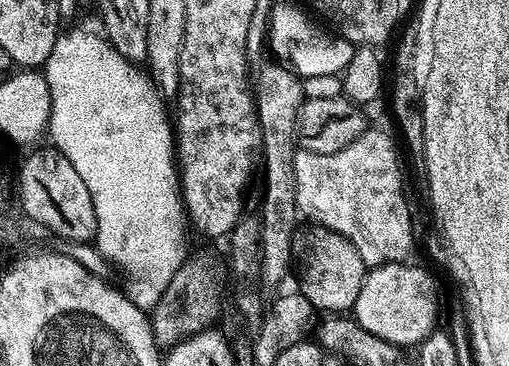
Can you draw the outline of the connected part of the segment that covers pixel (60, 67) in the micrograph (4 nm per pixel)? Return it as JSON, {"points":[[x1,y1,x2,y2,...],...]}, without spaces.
{"points":[[81,28,75,29,74,32,62,31,58,35,51,54,44,62,43,73,51,92,51,112,47,136,52,147,58,148,67,158,67,162,71,162,71,166,75,166,75,171,79,174,79,178,83,178,87,190,91,190,91,202,95,206,95,218,97,219,96,248,109,260,110,265,117,267,118,264,119,267,130,272,131,275,137,276,138,284,133,284,130,288,127,288,127,295,130,300,135,302,135,306,151,310,159,302,159,298,163,298,163,290,167,290,171,278,175,278,175,274,187,260,187,256,185,256,187,214,183,209,178,176,179,166,175,161,175,134,171,129,170,117,168,120,165,114,163,97,158,92,157,87,154,86,152,79,140,67,123,58,119,54,119,50,111,47,104,35,97,33,96,36,95,33,84,32]]}

